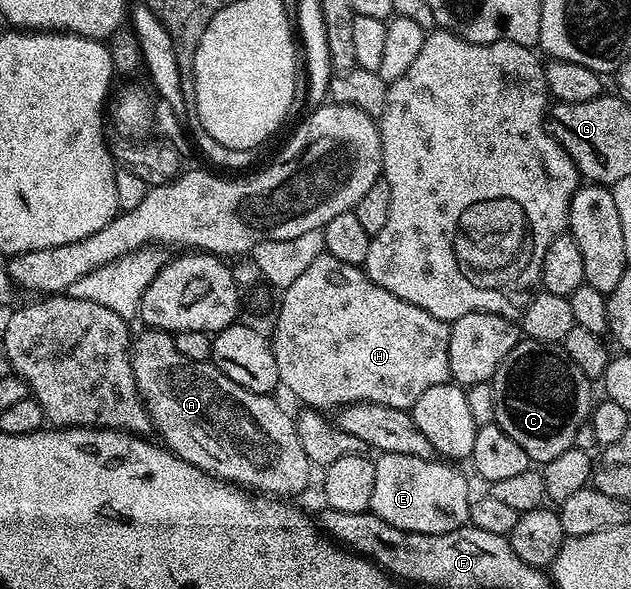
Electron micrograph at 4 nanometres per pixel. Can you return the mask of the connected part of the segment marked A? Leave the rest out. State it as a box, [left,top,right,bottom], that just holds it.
[130,330,312,498]

